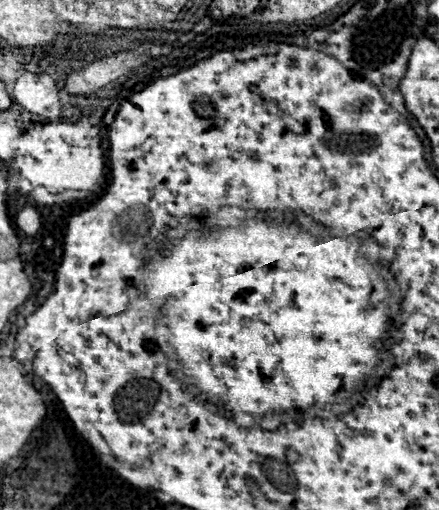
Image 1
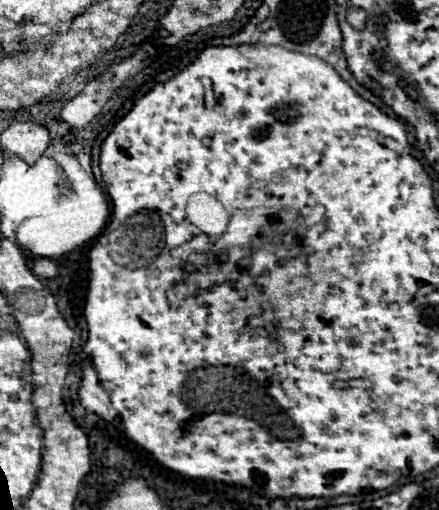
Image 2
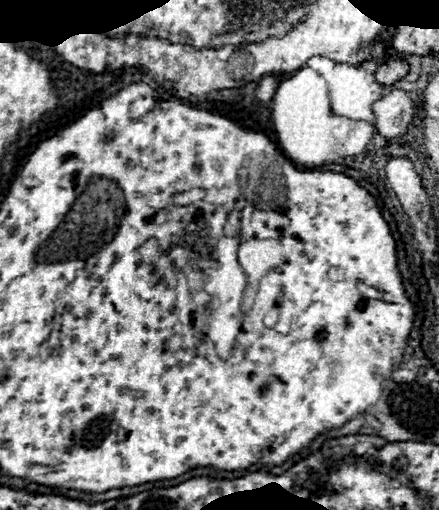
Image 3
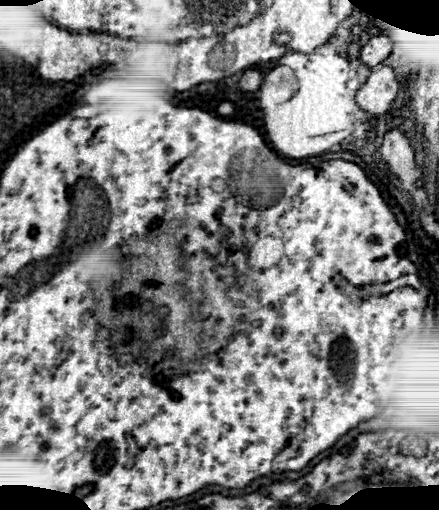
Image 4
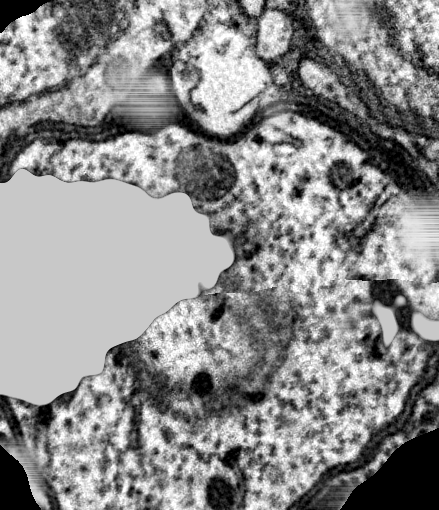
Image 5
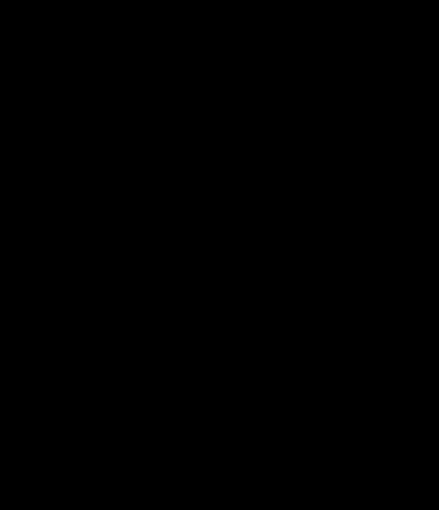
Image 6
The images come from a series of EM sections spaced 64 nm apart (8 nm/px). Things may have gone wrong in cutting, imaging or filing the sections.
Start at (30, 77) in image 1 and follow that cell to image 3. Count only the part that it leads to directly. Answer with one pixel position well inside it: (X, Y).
(392, 114)

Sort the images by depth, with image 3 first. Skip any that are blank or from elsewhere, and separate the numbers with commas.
3, 2, 4, 5, 1

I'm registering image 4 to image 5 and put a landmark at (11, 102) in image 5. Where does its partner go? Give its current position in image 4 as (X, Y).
(114, 28)

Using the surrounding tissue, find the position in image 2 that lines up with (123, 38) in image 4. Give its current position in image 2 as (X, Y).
(32, 402)

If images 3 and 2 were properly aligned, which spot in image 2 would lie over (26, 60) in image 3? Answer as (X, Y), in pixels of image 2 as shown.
(100, 502)

